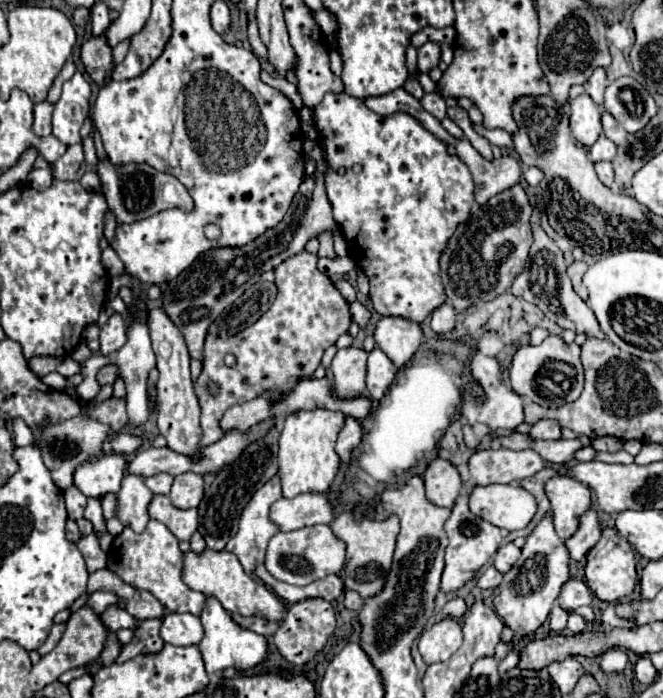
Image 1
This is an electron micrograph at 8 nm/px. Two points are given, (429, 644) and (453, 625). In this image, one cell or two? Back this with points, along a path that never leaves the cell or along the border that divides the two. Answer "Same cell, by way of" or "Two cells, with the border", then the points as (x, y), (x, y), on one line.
Same cell, by way of (439, 633)

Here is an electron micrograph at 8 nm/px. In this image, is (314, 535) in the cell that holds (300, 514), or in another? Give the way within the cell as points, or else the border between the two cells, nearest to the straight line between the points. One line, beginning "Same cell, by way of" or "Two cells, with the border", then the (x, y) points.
Two cells, with the border (279, 531), (291, 532), (294, 530), (300, 530), (300, 528), (305, 528), (308, 526), (317, 526), (318, 524), (330, 525)

